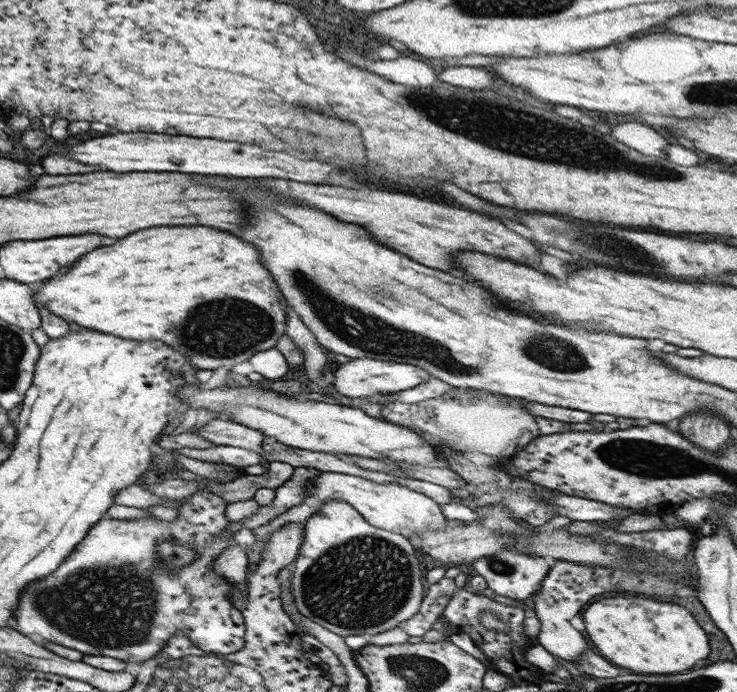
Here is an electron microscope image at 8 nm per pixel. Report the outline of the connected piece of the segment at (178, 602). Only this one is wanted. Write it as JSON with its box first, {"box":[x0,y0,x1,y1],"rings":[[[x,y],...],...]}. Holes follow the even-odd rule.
{"box":[12,489,244,664],"rings":[[[199,489],[183,499],[181,506],[176,509],[177,517],[171,522],[154,517],[130,521],[107,517],[99,519],[64,558],[67,562],[61,563],[55,572],[51,572],[51,576],[23,588],[12,614],[12,627],[21,635],[33,637],[43,643],[61,644],[83,655],[107,656],[129,664],[141,663],[155,656],[163,649],[167,638],[176,632],[182,632],[201,654],[227,656],[238,652],[244,644],[244,620],[228,595],[230,584],[225,577],[217,575],[211,569],[211,562],[217,555],[235,542],[233,534],[224,533],[230,523],[223,515],[225,505],[225,500],[219,498],[219,495],[209,489]],[[166,538],[191,548],[194,559],[179,568],[166,569],[156,553],[157,543]]]}

